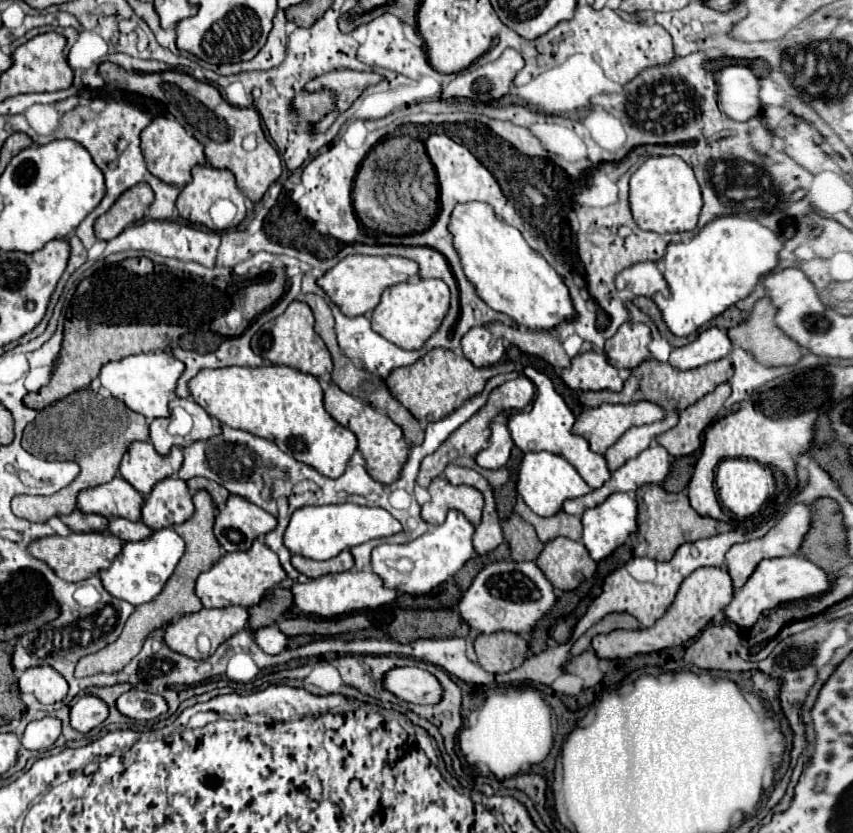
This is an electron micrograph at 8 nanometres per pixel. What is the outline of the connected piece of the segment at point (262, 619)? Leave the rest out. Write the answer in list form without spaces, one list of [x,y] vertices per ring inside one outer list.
[[[275,587],[261,599],[261,603],[251,605],[247,609],[249,611],[249,623],[247,625],[251,631],[273,625],[277,621],[277,617],[283,615],[289,607],[293,607],[291,591],[283,589],[283,587]]]

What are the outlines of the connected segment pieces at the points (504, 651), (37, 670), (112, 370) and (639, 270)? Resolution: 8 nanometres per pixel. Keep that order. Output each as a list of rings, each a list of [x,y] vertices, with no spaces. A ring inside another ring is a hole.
[[[499,631],[493,635],[477,635],[473,641],[477,663],[489,673],[507,673],[525,661],[527,641],[515,633]]]
[[[31,667],[17,679],[21,693],[31,693],[43,705],[53,705],[65,699],[69,685],[51,667]]]
[[[153,351],[105,363],[101,367],[99,381],[101,387],[105,387],[113,397],[121,399],[131,411],[137,411],[147,419],[157,419],[157,417],[169,417],[167,403],[175,391],[175,381],[179,379],[181,373],[183,373],[183,363],[177,357],[173,357],[167,351]]]
[[[653,261],[635,263],[623,269],[615,277],[615,285],[617,289],[627,289],[633,295],[645,295],[645,297],[653,297],[655,293],[667,295],[667,283],[663,281],[663,275]]]

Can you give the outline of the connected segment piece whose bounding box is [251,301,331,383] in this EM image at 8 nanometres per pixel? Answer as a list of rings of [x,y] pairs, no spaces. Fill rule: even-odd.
[[[293,301],[283,315],[267,321],[251,339],[251,349],[275,363],[275,365],[289,365],[293,369],[299,369],[303,373],[309,373],[325,383],[331,383],[331,355],[323,343],[323,339],[313,329],[315,317],[311,313],[311,307],[303,301]]]

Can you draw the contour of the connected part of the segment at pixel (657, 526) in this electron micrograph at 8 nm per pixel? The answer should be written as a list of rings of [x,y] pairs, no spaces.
[[[643,485],[637,489],[637,531],[629,535],[633,555],[649,557],[655,561],[669,561],[675,549],[687,541],[697,541],[703,537],[711,537],[715,533],[725,533],[731,529],[729,523],[703,517],[695,509],[691,509],[685,493],[667,493],[659,485]]]

